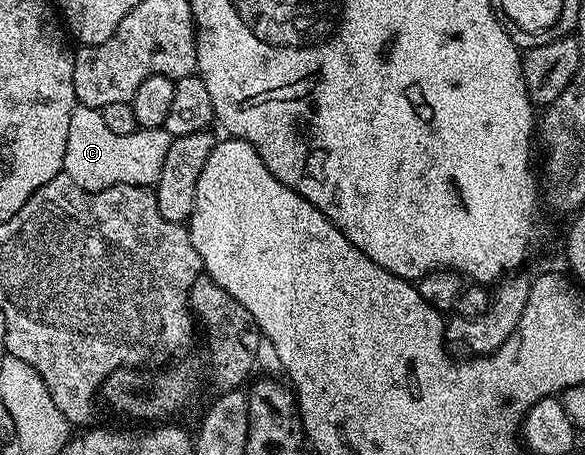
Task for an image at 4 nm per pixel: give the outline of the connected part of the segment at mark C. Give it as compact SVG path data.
M78 105L70 113L70 129L66 137L63 174L69 175L83 191L105 191L118 185L151 188L162 173L162 161L170 153L174 136L163 127L137 129L129 135L112 132L102 121L102 113L94 107Z

